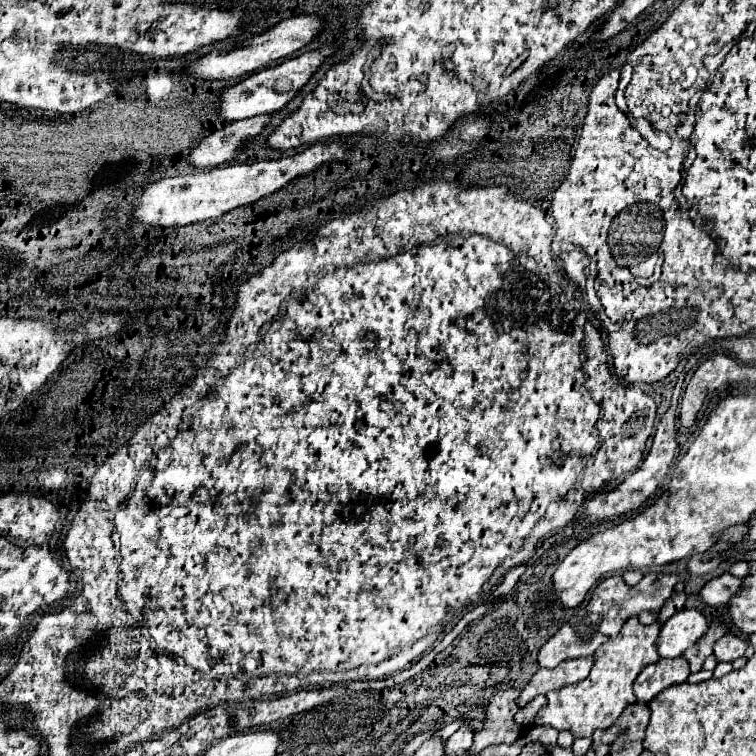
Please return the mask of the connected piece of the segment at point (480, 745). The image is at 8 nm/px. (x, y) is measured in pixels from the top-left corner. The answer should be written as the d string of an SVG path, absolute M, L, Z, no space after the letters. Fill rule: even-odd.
M503 690L497 696L491 698L487 708L487 720L485 728L475 732L475 742L469 748L471 754L477 754L477 750L483 750L491 744L513 744L519 736L525 734L527 726L515 724L513 716L519 710L517 706L519 690Z

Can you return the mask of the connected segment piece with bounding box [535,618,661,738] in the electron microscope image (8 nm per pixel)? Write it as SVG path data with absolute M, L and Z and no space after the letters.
M629 618L623 624L617 638L611 638L595 652L597 660L593 664L587 680L571 684L571 686L563 686L563 688L547 694L547 706L537 712L535 724L553 726L559 732L569 730L573 734L573 738L579 738L579 736L591 738L595 730L609 728L619 718L619 714L629 704L635 702L633 682L635 682L637 674L647 664L653 664L659 660L659 654L655 648L659 630L661 630L661 626L657 622L643 626L637 618Z

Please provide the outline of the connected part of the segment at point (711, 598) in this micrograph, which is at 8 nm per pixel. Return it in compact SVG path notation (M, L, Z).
M723 574L715 580L711 580L703 590L701 590L701 598L705 604L709 606L727 606L729 598L733 594L737 594L737 590L741 590L743 580L731 574Z

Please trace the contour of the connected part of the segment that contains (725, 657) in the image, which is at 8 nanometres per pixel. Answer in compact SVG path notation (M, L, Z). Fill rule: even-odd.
M727 632L723 638L715 642L715 656L719 662L733 662L735 658L743 656L747 648L747 640L741 638L741 634Z

